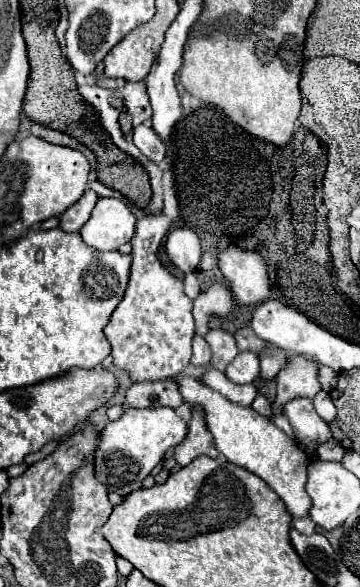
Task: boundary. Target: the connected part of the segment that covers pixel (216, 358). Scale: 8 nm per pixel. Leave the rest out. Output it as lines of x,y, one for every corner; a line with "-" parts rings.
209,330
205,340
211,348
211,366
225,372
225,368
231,364
231,357
239,353
233,334
225,330

